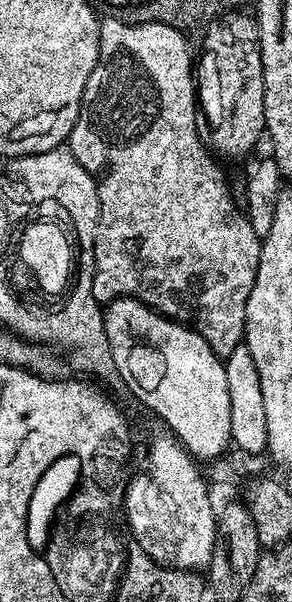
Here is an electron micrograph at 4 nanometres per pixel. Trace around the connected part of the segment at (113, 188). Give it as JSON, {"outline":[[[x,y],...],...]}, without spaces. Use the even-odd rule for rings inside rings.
{"outline":[[[102,18],[99,61],[95,69],[91,69],[91,77],[87,77],[79,117],[71,129],[67,146],[69,152],[79,161],[79,165],[83,165],[83,169],[87,169],[87,173],[97,180],[101,218],[97,224],[97,238],[93,244],[95,249],[93,295],[98,303],[108,305],[114,299],[137,299],[140,303],[145,303],[154,311],[158,311],[166,319],[176,319],[177,322],[198,331],[209,342],[211,349],[217,355],[224,357],[242,346],[245,338],[247,297],[251,297],[251,285],[255,285],[255,273],[259,269],[262,236],[255,233],[248,214],[239,206],[238,200],[237,203],[233,200],[233,195],[225,184],[225,175],[221,172],[220,165],[212,159],[214,156],[206,140],[204,143],[200,133],[197,132],[197,95],[193,92],[193,55],[189,52],[189,43],[185,39],[188,39],[186,32],[177,31],[171,25],[157,23],[131,25],[111,18]]]}

